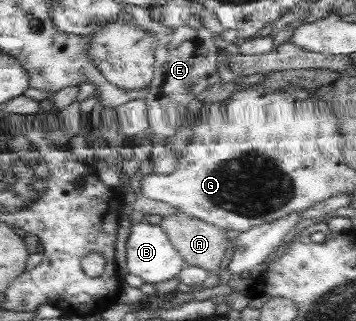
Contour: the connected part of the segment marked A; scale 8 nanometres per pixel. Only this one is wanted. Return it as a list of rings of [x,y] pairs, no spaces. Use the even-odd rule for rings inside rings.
[[[178,211],[177,213],[162,215],[158,222],[162,231],[166,233],[166,237],[174,246],[175,251],[184,260],[185,265],[193,265],[203,267],[207,272],[215,271],[219,268],[227,250],[226,231],[205,221],[193,218],[187,213]]]

